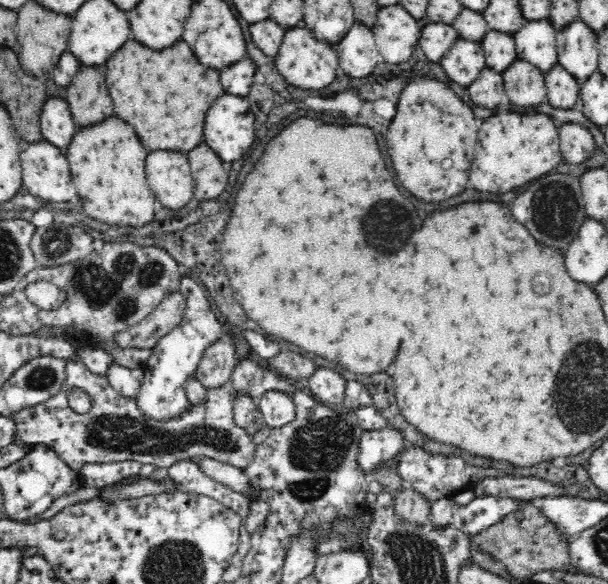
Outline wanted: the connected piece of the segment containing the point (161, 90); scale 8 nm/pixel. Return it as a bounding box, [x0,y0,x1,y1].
[106,40,222,154]

